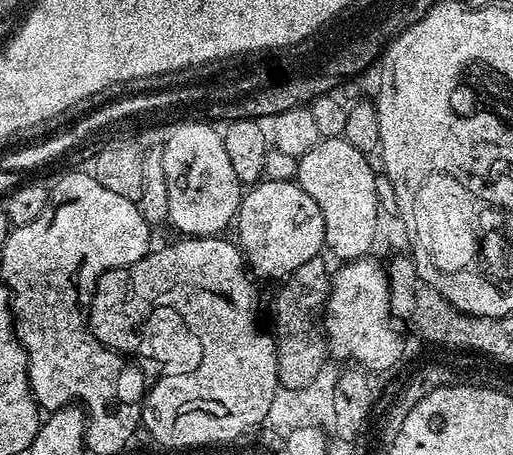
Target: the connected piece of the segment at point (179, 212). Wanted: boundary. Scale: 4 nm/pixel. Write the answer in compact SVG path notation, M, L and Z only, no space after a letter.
M179 122L161 144L163 149L163 165L165 166L165 186L169 190L170 227L175 227L179 234L190 238L193 236L217 236L227 223L236 219L239 201L243 199L244 189L241 187L233 165L229 162L229 154L225 154L225 142L218 127L207 122Z

